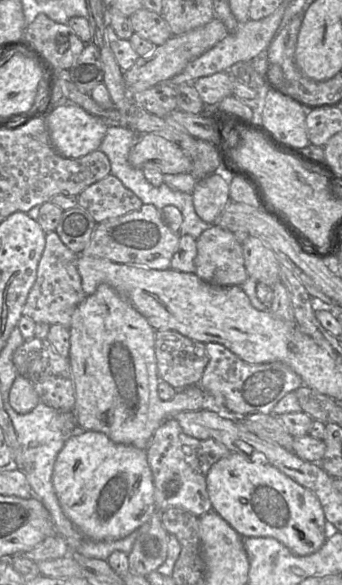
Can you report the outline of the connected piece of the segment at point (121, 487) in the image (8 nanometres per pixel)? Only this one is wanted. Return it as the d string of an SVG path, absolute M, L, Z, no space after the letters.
M79 429L65 442L54 464L52 483L64 514L85 538L95 541L122 539L155 512L146 450L115 443L101 432Z

